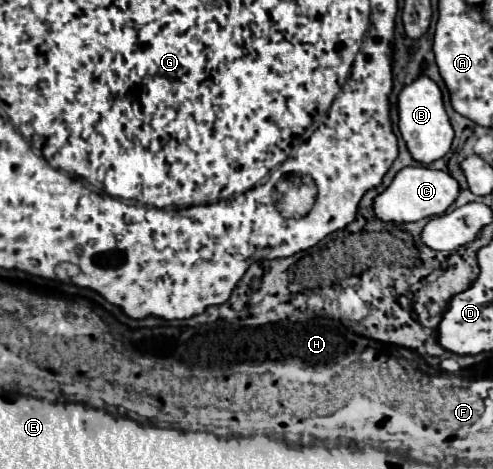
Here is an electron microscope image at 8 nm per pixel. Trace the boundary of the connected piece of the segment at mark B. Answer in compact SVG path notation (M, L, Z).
M423 75L401 89L397 97L397 113L399 113L399 133L415 161L429 165L431 161L441 159L449 151L453 141L453 127L443 107L441 89L429 77Z

